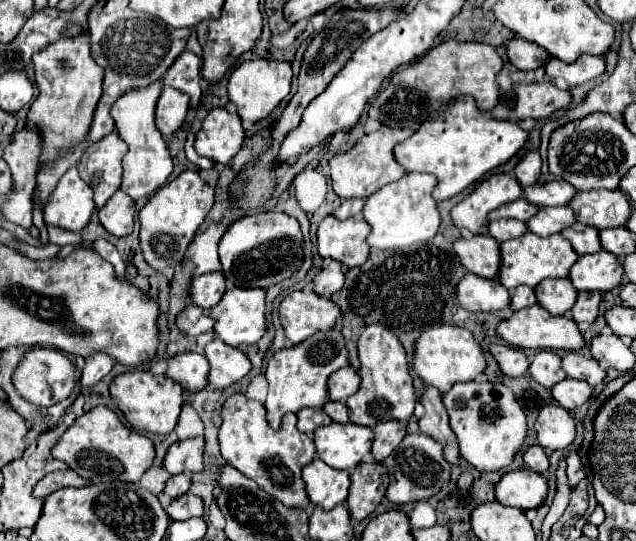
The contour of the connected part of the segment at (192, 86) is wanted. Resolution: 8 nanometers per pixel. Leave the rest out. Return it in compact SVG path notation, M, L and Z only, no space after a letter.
M191 51L181 53L173 67L167 69L163 83L187 93L191 97L191 107L195 109L201 99L201 59Z

